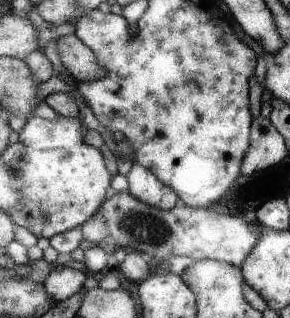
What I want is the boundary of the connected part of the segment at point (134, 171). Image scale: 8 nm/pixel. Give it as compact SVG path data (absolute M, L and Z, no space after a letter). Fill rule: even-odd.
M133 163L126 178L129 183L127 192L133 198L147 203L147 206L159 207L159 210L168 211L180 203L177 194L144 166Z

